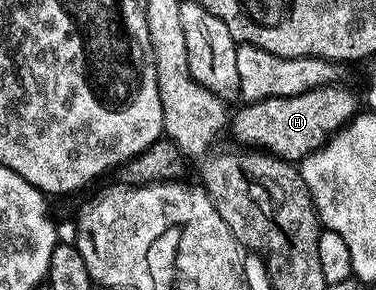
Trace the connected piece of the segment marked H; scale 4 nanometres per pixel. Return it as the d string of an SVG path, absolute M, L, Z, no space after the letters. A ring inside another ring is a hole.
M332 84L313 88L309 92L301 92L297 96L285 96L284 98L266 98L250 104L240 105L240 110L230 115L229 134L236 138L238 145L252 150L262 150L265 154L272 154L292 164L298 164L304 158L308 158L315 150L319 150L331 138L355 117L360 109L355 94L344 84Z

